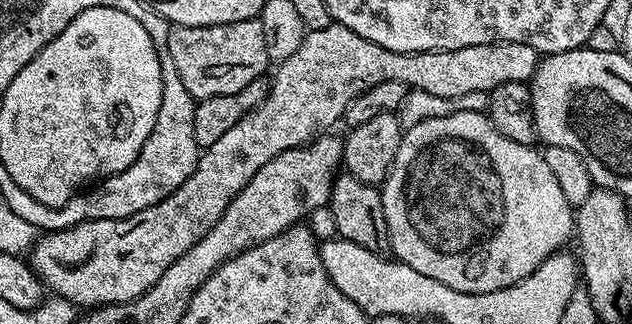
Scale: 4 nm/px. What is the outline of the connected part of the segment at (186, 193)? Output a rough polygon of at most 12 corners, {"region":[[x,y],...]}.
{"region":[[307,30],[160,204],[37,239],[55,297],[147,291],[268,160],[384,80],[455,98],[529,83],[515,42],[401,54]]}

